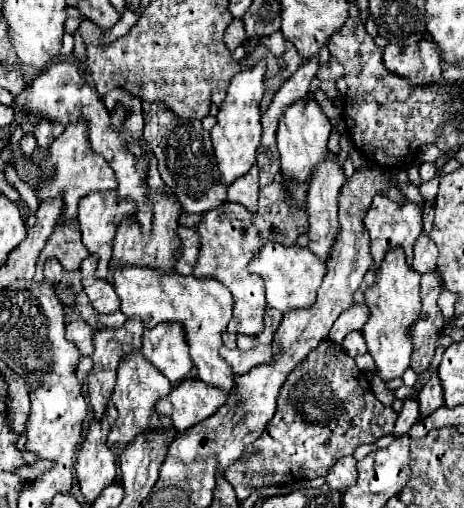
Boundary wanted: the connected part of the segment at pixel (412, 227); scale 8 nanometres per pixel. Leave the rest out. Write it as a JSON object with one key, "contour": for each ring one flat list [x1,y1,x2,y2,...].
{"contour":[[376,195,376,199,372,201,372,205,370,205,368,213,366,213,364,223,366,223,366,229,370,233,370,253,372,253,372,261,374,261,372,269,378,269,384,255,394,247,404,249,408,265,412,263,412,247,414,247,416,239,422,233,422,213,420,213,418,205,414,205,410,201,392,203,386,195]]}

